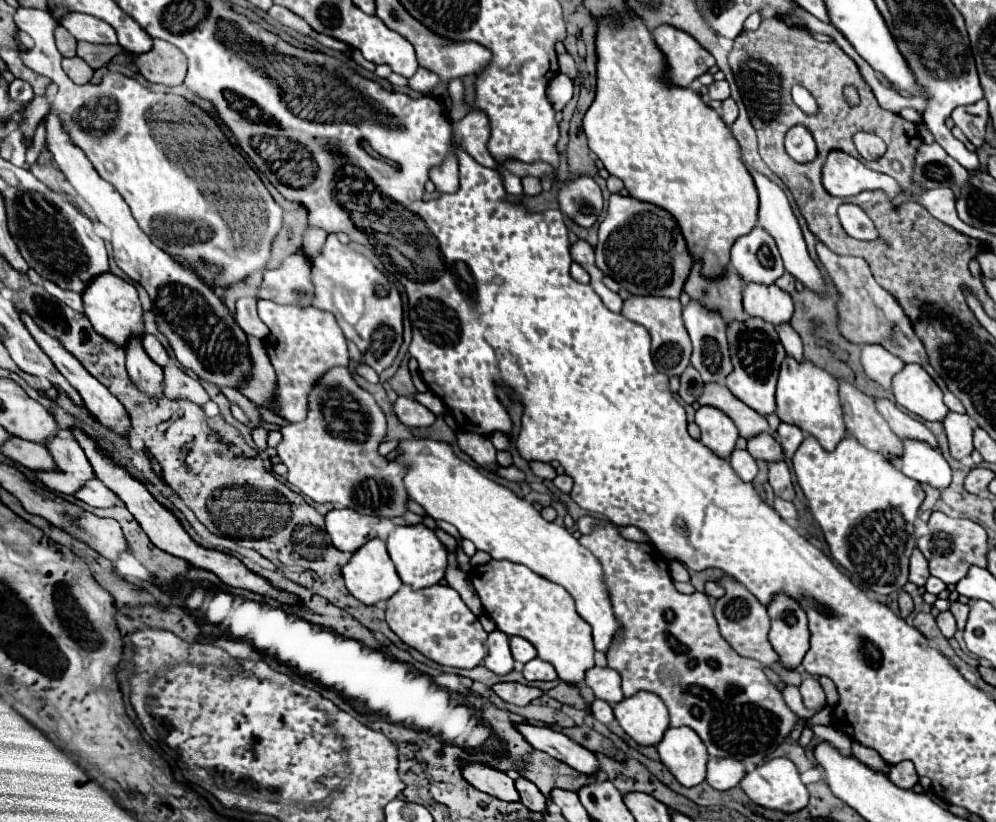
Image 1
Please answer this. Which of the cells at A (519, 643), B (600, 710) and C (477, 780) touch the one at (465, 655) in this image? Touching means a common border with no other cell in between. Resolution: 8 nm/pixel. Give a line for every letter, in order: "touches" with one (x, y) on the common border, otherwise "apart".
A: apart
B: apart
C: apart

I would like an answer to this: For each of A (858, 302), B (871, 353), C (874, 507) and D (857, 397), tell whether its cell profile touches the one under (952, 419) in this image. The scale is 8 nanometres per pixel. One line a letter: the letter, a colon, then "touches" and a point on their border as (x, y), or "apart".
A: touches (957, 412)
B: apart
C: apart
D: apart

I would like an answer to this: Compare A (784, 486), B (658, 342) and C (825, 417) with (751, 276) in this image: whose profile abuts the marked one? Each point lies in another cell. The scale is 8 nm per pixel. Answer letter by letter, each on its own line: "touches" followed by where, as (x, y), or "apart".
A: apart
B: apart
C: apart

